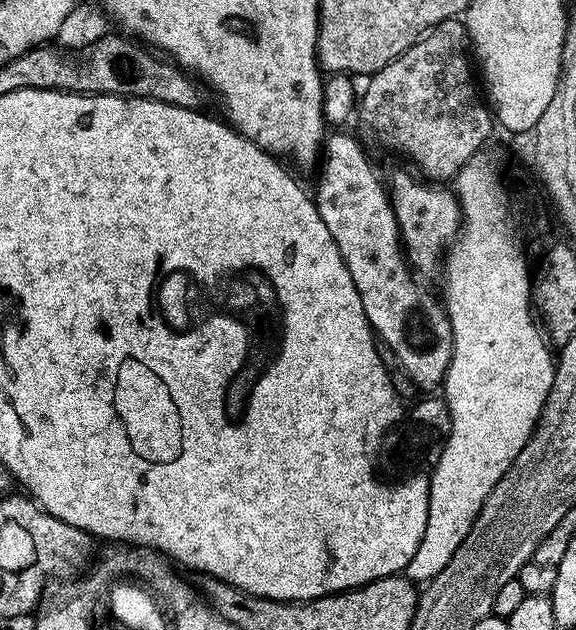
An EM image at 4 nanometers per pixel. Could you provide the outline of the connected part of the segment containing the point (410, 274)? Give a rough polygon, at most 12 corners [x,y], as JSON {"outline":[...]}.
{"outline":[[349,133],[313,192],[378,339],[416,389],[453,358],[388,189]]}

